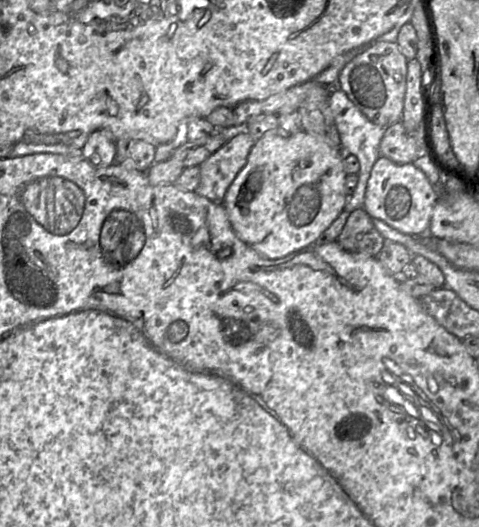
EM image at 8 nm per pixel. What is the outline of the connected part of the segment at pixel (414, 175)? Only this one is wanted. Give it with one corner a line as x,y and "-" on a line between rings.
380,156
368,179
363,208
372,219
380,219
404,234
423,236
428,232
432,210
437,201
438,191
422,170
413,163
396,164

